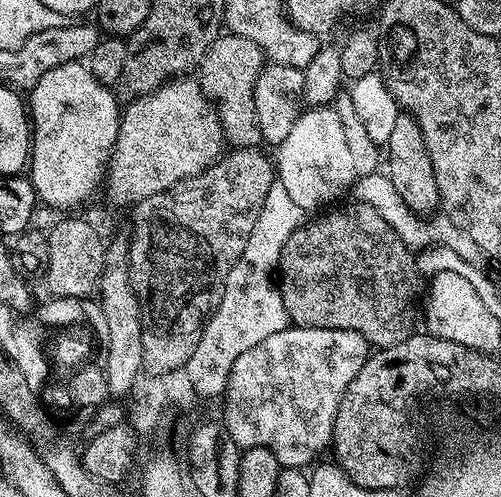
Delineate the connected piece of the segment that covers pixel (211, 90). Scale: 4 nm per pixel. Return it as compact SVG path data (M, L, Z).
M224 33L206 49L198 68L200 87L216 108L225 140L233 148L259 148L262 140L258 129L258 113L254 113L254 81L266 62L264 51L246 37Z

